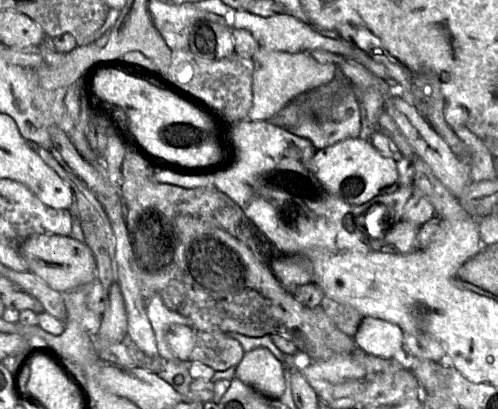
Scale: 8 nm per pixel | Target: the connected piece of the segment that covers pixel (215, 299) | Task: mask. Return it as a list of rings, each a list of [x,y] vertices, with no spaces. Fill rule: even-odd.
[[[51,127],[51,137],[52,137],[52,142],[53,142],[53,147],[56,149],[56,151],[59,152],[59,154],[61,155],[61,157],[68,163],[68,165],[71,167],[71,169],[73,170],[73,172],[86,184],[86,186],[89,189],[89,191],[94,194],[94,196],[97,198],[97,200],[101,204],[101,206],[102,206],[102,208],[104,210],[104,213],[105,213],[105,215],[107,216],[107,218],[108,218],[108,220],[110,222],[110,225],[112,227],[113,233],[114,233],[115,238],[116,238],[116,261],[117,261],[117,267],[118,267],[119,284],[120,284],[121,291],[122,291],[122,294],[123,294],[124,304],[125,304],[125,310],[126,310],[126,315],[127,315],[127,325],[128,325],[127,338],[130,341],[130,343],[137,350],[143,352],[147,356],[159,357],[158,356],[158,350],[157,350],[157,346],[156,346],[156,340],[155,340],[154,332],[153,332],[153,329],[152,329],[152,327],[150,325],[150,322],[149,322],[148,317],[147,317],[147,314],[146,314],[146,304],[148,302],[148,299],[152,295],[158,294],[158,295],[161,296],[164,304],[169,309],[171,309],[171,310],[179,313],[180,315],[182,315],[182,316],[190,319],[192,321],[192,323],[193,323],[193,327],[194,328],[197,328],[197,329],[200,329],[200,330],[207,330],[207,331],[220,330],[220,331],[223,331],[223,332],[234,331],[234,332],[239,332],[241,334],[245,334],[245,335],[248,335],[248,336],[263,336],[263,335],[267,335],[267,334],[270,334],[271,335],[273,333],[281,333],[281,334],[284,334],[284,335],[288,336],[289,338],[293,339],[297,343],[297,345],[298,345],[298,347],[299,347],[300,350],[304,350],[305,352],[307,352],[310,355],[310,357],[312,358],[312,361],[327,361],[327,360],[333,358],[336,355],[350,354],[350,355],[353,356],[353,358],[357,362],[359,362],[366,369],[366,371],[367,371],[366,374],[368,376],[370,376],[370,377],[372,375],[380,375],[380,374],[394,373],[394,372],[398,372],[398,371],[401,371],[401,370],[402,371],[406,371],[408,374],[410,374],[413,377],[413,372],[412,371],[407,371],[406,368],[403,366],[403,364],[399,360],[397,360],[396,358],[394,358],[394,357],[393,358],[384,358],[384,357],[375,356],[375,355],[372,355],[372,354],[369,354],[369,353],[365,352],[363,349],[361,349],[356,344],[354,337],[352,337],[350,335],[347,335],[346,333],[342,332],[336,326],[336,324],[333,322],[333,320],[329,316],[327,316],[325,314],[325,312],[321,308],[309,308],[309,307],[303,305],[301,302],[299,302],[293,296],[293,294],[292,294],[291,291],[286,290],[280,284],[280,282],[278,281],[278,279],[276,278],[276,276],[274,275],[274,273],[272,272],[271,268],[268,265],[268,262],[267,262],[267,250],[271,246],[268,243],[265,242],[264,237],[261,235],[261,233],[258,231],[258,229],[255,227],[255,225],[252,223],[252,221],[246,216],[246,214],[244,213],[244,211],[232,199],[230,199],[223,192],[221,192],[218,189],[216,189],[214,186],[210,186],[210,187],[197,187],[197,188],[184,188],[184,187],[180,187],[180,186],[172,185],[172,184],[157,183],[155,181],[152,181],[151,178],[150,178],[150,175],[152,173],[152,170],[150,168],[139,168],[139,167],[136,167],[135,165],[133,165],[129,161],[126,161],[125,158],[123,158],[123,160],[121,162],[121,166],[120,166],[120,185],[113,184],[113,183],[111,183],[107,179],[107,177],[105,177],[104,175],[101,175],[88,161],[86,161],[79,154],[79,152],[76,150],[76,148],[74,147],[74,145],[71,142],[70,136],[67,135],[66,132],[63,129],[61,129],[60,127]]]

